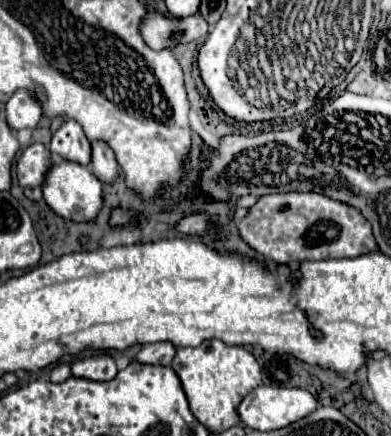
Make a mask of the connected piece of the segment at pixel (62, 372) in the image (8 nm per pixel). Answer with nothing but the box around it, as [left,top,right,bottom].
[50,363,71,383]

